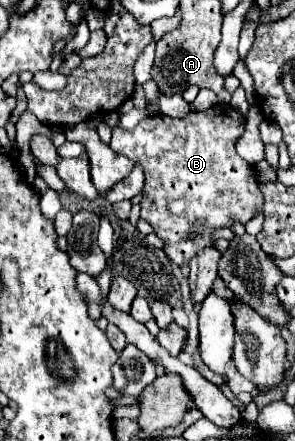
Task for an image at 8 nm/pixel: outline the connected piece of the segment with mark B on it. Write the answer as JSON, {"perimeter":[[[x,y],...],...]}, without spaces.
{"perimeter":[[[218,103],[208,111],[190,111],[184,119],[152,115],[130,131],[120,127],[112,131],[110,147],[116,153],[128,157],[132,163],[142,165],[144,169],[146,181],[142,191],[140,217],[146,219],[154,227],[154,233],[166,241],[164,251],[176,265],[188,265],[190,259],[202,247],[206,247],[206,243],[212,243],[212,231],[216,227],[226,227],[230,217],[236,217],[240,223],[248,223],[264,209],[264,195],[260,191],[256,169],[234,149],[240,133],[244,133],[244,115],[226,103]]]}

